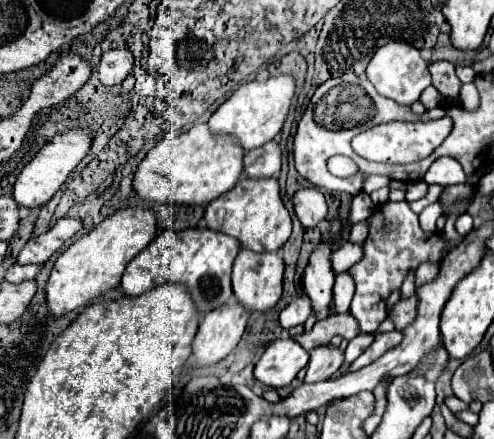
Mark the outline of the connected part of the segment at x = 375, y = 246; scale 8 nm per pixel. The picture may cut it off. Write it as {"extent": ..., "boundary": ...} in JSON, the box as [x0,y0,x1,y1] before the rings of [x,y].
{"extent":[349,201,445,333],"boundary":[[[387,201],[371,215],[371,229],[363,243],[363,259],[355,263],[349,273],[355,279],[355,297],[351,301],[351,315],[359,323],[359,333],[375,333],[387,319],[387,297],[393,289],[401,287],[407,271],[423,261],[441,261],[445,257],[445,241],[439,233],[423,233],[417,215],[409,209],[407,201]]]}

